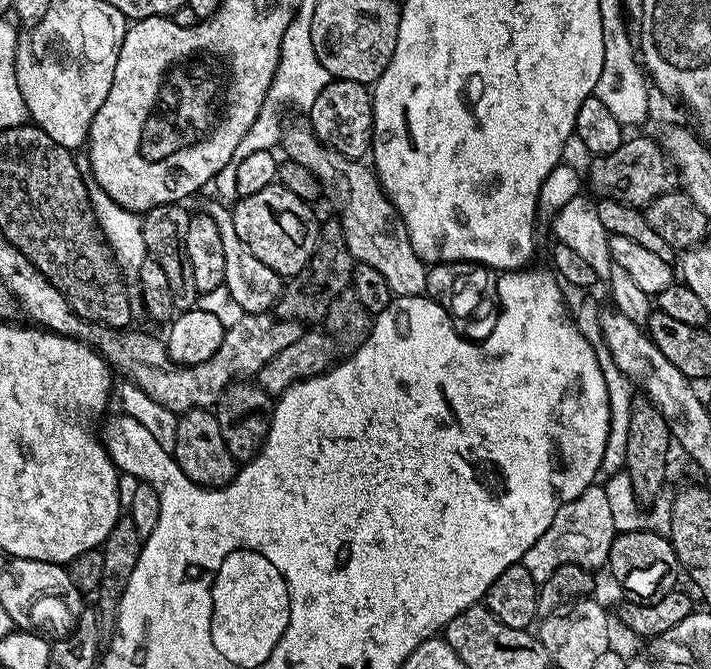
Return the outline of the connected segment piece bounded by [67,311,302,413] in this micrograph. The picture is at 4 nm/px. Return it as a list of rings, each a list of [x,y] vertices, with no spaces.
[[[271,311],[245,312],[242,318],[238,318],[238,322],[234,322],[234,326],[224,329],[222,346],[218,346],[218,350],[210,359],[206,362],[181,366],[168,357],[168,345],[161,337],[159,340],[158,337],[147,336],[144,332],[131,332],[131,327],[128,326],[119,329],[104,322],[89,322],[84,318],[75,319],[68,324],[67,331],[71,335],[91,344],[119,375],[121,372],[122,375],[129,376],[128,380],[147,393],[159,407],[180,413],[188,412],[192,408],[211,409],[231,384],[237,383],[241,378],[255,377],[260,368],[266,366],[266,362],[270,362],[270,358],[274,358],[274,354],[278,354],[278,350],[286,350],[286,346],[290,346],[290,342],[298,342],[302,331],[302,324],[299,320],[281,320]]]

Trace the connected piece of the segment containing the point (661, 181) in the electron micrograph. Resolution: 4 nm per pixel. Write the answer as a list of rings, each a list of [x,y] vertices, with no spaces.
[[[636,136],[625,139],[622,146],[618,146],[618,150],[614,150],[605,156],[595,157],[591,161],[593,164],[589,166],[588,172],[586,168],[586,184],[590,189],[593,197],[601,200],[617,200],[618,203],[628,204],[631,207],[644,209],[650,202],[654,202],[654,198],[658,198],[662,194],[673,191],[677,187],[678,177],[676,169],[672,166],[672,161],[668,158],[668,153],[660,147],[659,139],[651,140],[648,136]]]

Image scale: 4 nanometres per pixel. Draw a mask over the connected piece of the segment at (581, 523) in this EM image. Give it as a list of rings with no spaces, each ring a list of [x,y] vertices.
[[[602,486],[591,488],[582,494],[582,498],[558,510],[554,526],[546,530],[544,537],[528,552],[526,559],[530,566],[534,566],[534,574],[538,574],[541,581],[548,580],[550,574],[563,568],[577,568],[589,574],[597,574],[604,567],[609,567],[610,538],[614,538],[617,527],[614,504],[610,502],[606,489]]]

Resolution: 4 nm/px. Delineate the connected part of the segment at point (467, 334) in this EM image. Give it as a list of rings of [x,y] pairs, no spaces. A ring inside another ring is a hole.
[[[470,260],[433,263],[428,270],[427,286],[427,296],[442,305],[461,337],[479,342],[492,333],[500,317],[501,285],[497,273],[488,265],[474,264]]]

